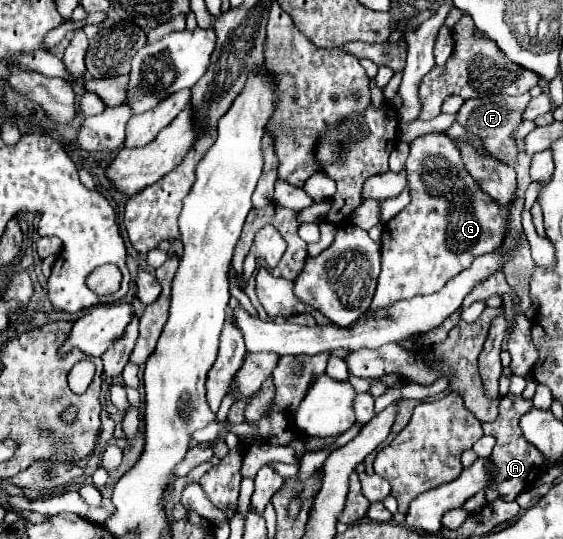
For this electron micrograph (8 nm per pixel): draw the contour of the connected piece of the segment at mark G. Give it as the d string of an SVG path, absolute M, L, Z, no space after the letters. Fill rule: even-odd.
M446 132L424 134L410 142L406 172L412 202L384 226L382 272L378 276L378 286L370 304L370 312L388 308L404 298L414 298L418 294L434 294L442 290L450 278L470 268L474 258L494 252L502 244L508 228L508 212L502 212L502 208L498 208L498 204L494 204L494 200L490 200L490 196L482 192L478 182L464 168L458 152L460 148L456 146L456 140L450 138Z

